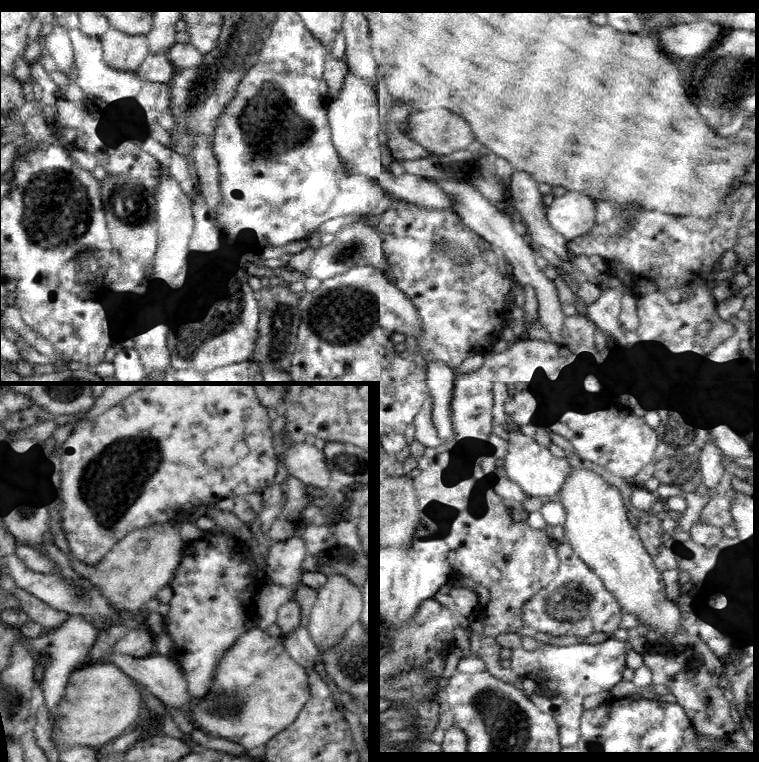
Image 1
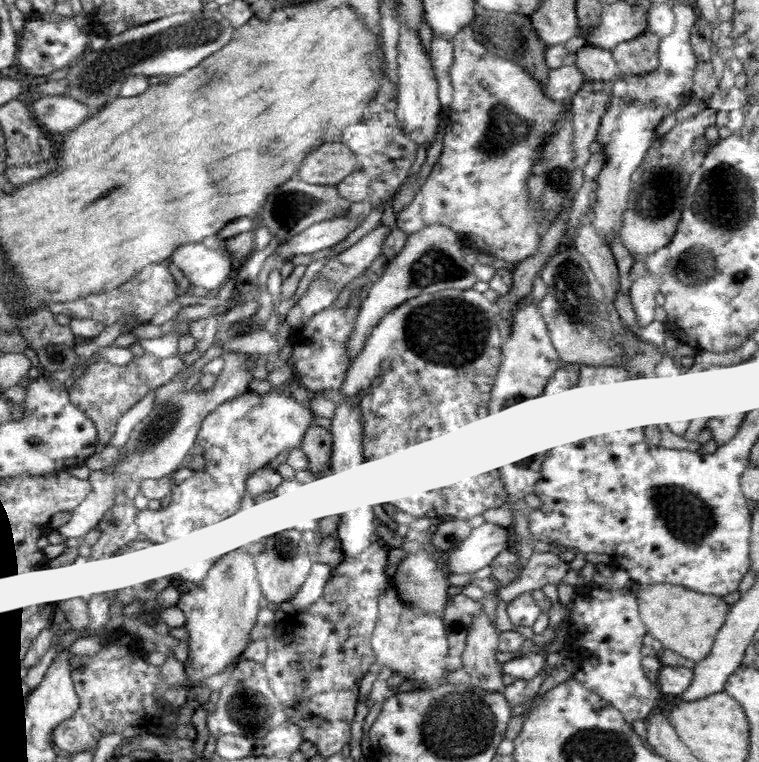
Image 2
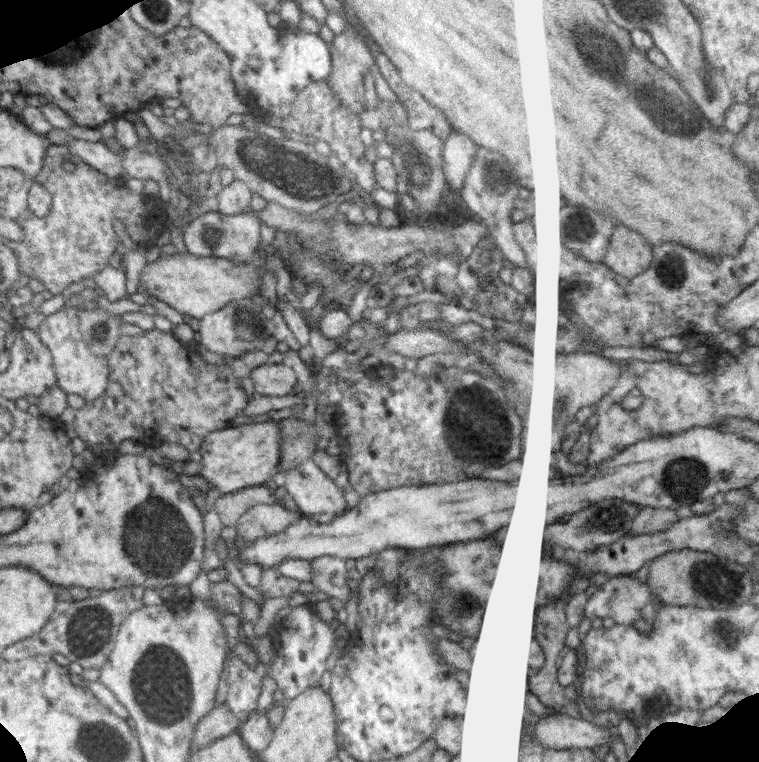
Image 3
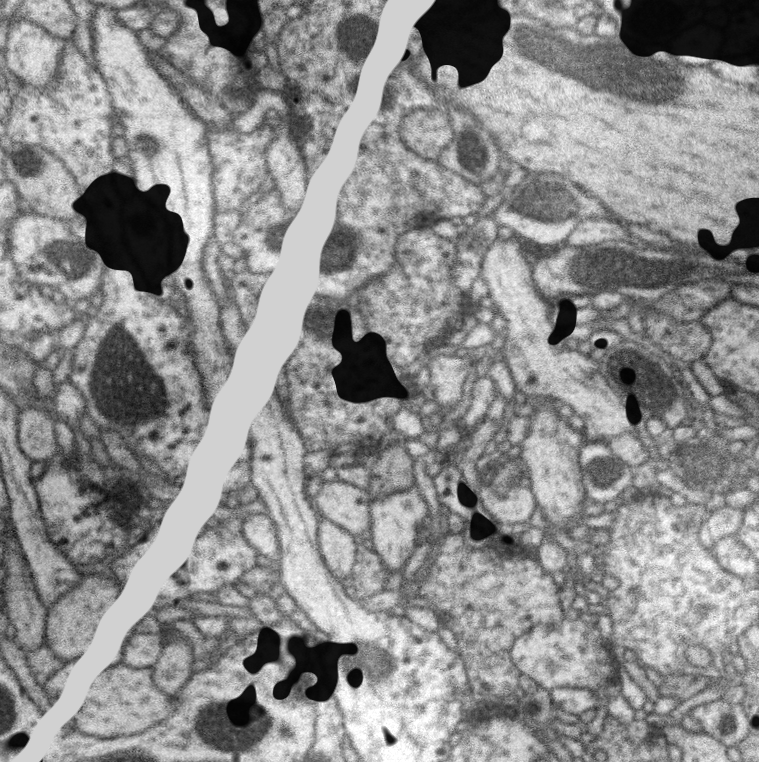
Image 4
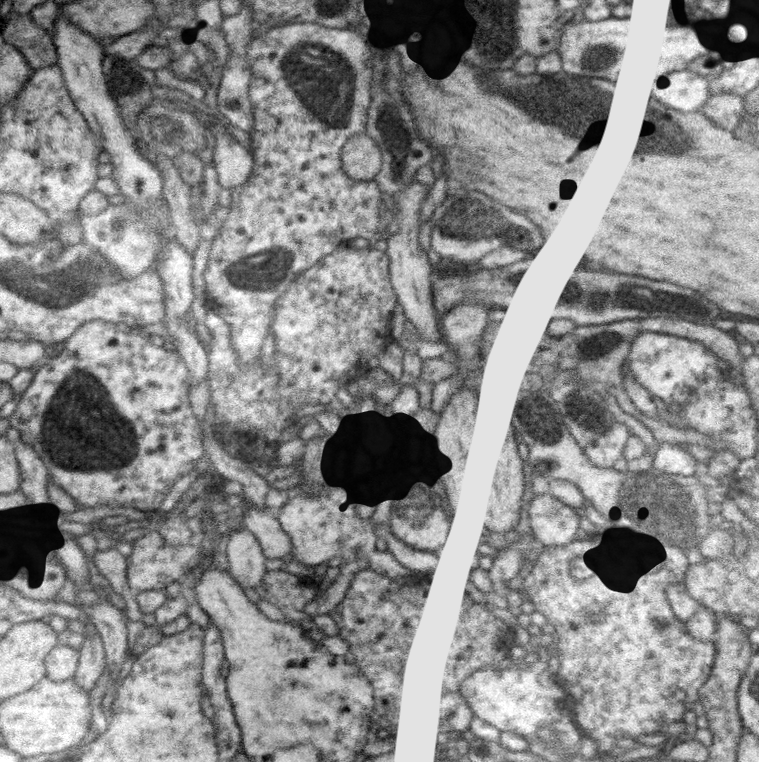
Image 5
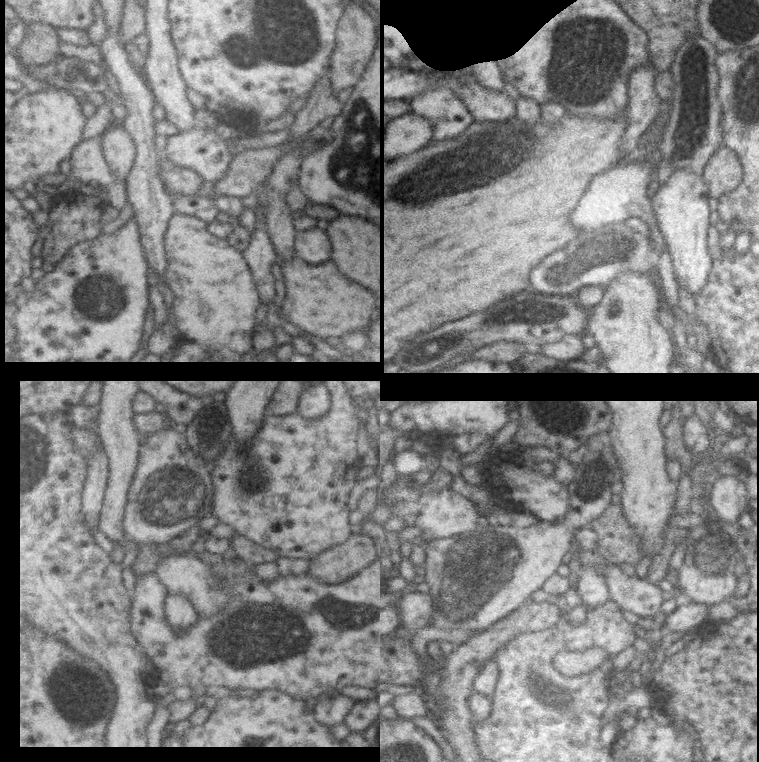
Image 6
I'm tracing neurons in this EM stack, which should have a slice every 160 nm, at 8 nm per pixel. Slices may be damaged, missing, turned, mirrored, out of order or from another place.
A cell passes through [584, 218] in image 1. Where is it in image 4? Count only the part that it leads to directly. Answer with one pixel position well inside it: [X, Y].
[592, 231]

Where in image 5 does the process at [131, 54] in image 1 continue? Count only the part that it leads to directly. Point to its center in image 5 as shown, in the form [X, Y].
[37, 46]

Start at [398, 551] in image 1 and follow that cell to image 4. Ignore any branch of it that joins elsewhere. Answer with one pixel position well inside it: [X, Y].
[395, 520]

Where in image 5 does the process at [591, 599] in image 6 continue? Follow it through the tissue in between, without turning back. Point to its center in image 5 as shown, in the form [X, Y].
[554, 522]

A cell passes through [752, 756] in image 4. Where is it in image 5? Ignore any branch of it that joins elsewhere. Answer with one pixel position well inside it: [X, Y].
[717, 697]

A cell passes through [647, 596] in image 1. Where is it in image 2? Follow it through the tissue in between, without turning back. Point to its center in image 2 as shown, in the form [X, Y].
[221, 614]

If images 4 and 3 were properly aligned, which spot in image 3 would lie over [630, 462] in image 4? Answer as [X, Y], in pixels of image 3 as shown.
[208, 208]

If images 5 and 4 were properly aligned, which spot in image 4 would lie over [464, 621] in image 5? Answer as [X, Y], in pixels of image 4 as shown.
[517, 585]

